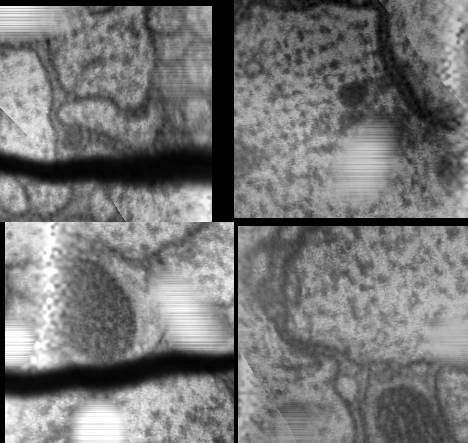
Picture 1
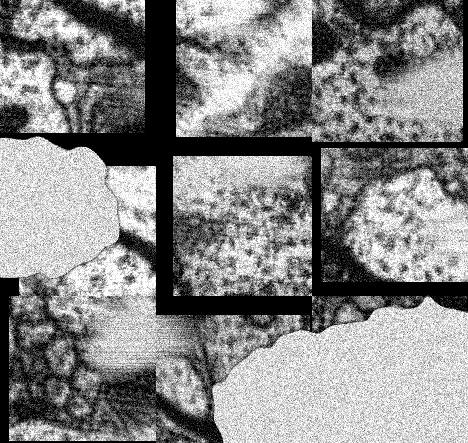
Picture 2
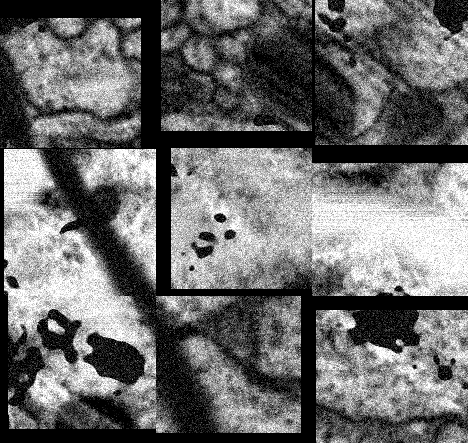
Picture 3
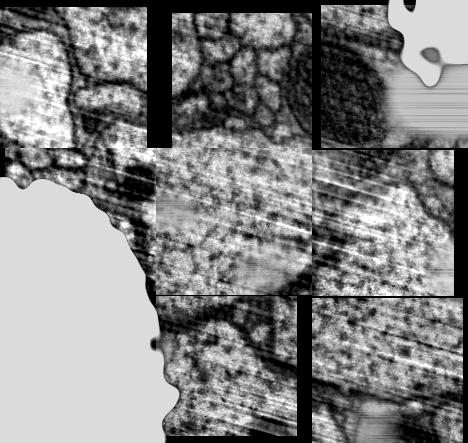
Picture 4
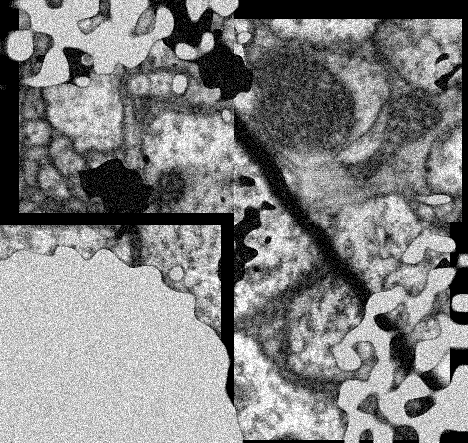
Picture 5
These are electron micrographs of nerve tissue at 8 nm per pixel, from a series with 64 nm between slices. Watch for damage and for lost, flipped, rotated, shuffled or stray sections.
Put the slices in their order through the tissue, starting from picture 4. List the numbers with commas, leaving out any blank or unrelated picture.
4, 5, 3, 1, 2

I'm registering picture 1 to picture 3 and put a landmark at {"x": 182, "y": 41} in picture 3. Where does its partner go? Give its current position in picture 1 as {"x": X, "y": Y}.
{"x": 183, "y": 48}

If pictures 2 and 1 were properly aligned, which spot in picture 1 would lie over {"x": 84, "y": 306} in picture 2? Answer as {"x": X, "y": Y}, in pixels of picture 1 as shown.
{"x": 18, "y": 234}

